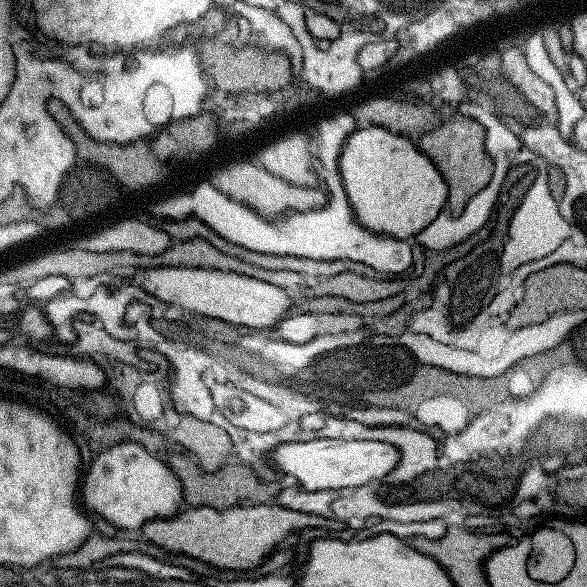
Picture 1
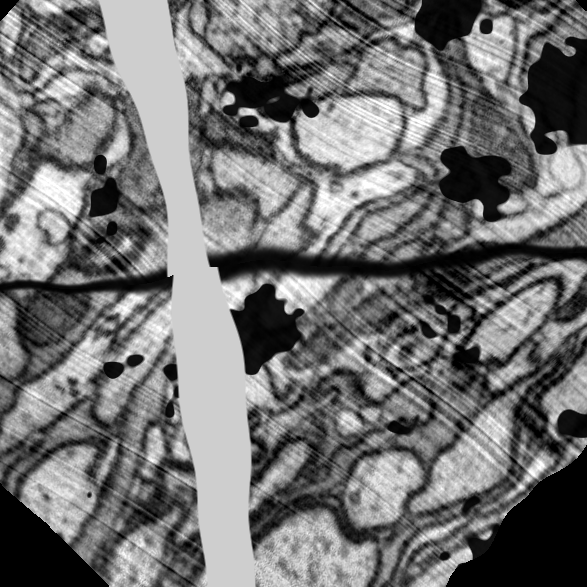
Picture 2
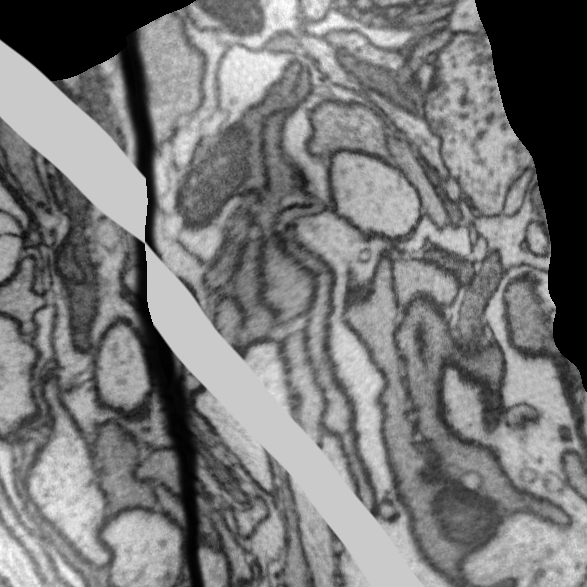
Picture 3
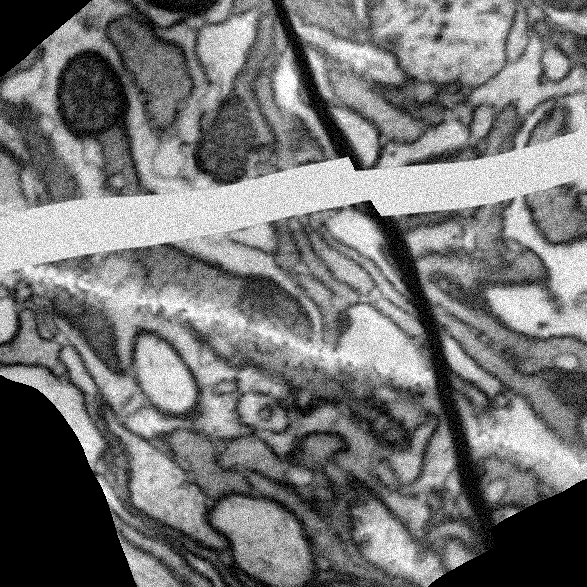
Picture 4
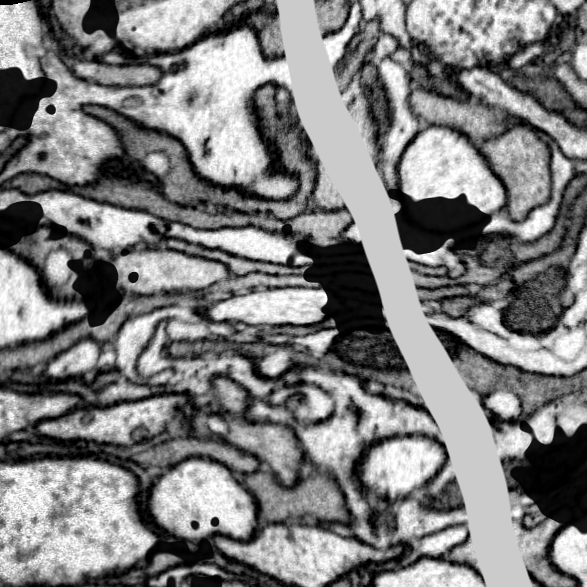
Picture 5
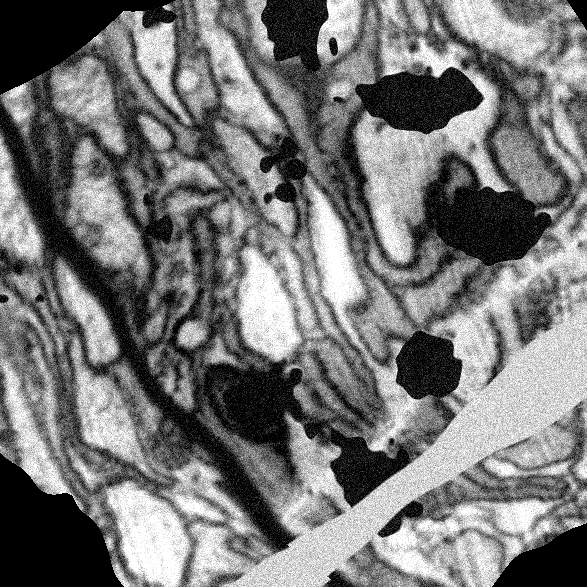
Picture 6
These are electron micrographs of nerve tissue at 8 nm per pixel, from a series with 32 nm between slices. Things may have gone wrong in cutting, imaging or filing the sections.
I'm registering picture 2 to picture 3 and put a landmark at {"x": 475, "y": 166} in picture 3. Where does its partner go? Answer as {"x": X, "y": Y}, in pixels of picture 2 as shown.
{"x": 253, "y": 26}

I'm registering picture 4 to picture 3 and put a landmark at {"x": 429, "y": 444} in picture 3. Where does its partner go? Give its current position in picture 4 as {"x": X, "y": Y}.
{"x": 514, "y": 347}

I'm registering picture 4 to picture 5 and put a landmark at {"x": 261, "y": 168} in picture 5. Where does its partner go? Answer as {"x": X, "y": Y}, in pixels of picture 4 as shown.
{"x": 480, "y": 291}

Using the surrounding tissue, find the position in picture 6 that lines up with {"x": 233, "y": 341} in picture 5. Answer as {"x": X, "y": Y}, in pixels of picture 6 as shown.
{"x": 215, "y": 284}

